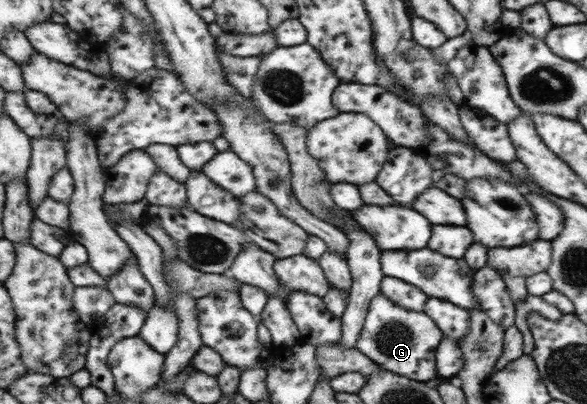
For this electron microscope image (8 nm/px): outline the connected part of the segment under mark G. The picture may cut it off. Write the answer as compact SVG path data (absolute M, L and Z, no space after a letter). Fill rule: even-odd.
M379 292L369 302L356 349L383 370L413 381L429 383L437 378L436 350L444 338L443 332L427 314L407 310Z

